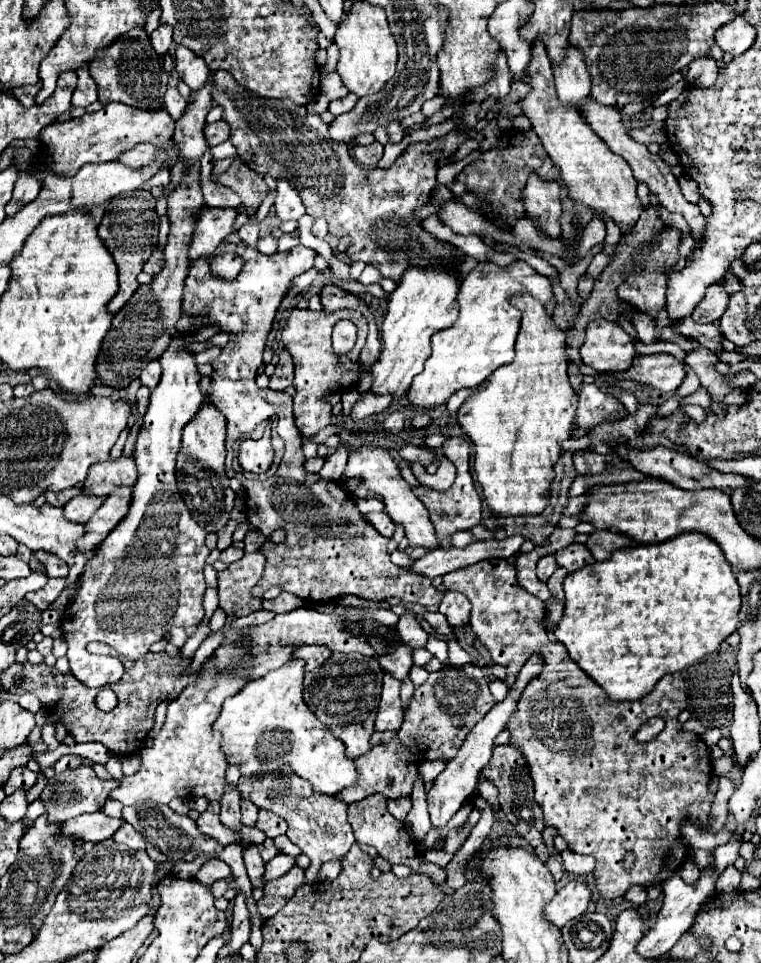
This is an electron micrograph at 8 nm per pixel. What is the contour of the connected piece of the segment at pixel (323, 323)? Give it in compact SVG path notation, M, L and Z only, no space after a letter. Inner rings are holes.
M294 309L290 313L290 317L288 317L288 321L284 323L284 329L282 329L282 341L284 341L284 347L290 351L290 355L294 359L294 367L296 367L296 375L294 375L294 387L296 387L294 419L296 419L296 427L300 429L300 433L304 437L310 437L316 431L320 431L322 427L330 425L330 403L326 401L326 395L354 387L354 383L356 383L356 379L362 371L362 367L360 367L356 358L358 358L366 343L367 333L367 321L364 321L364 317L360 313L352 313L350 309L342 309L340 313ZM340 319L348 319L357 327L355 347L344 357L338 357L332 351L332 339L330 339L332 329Z

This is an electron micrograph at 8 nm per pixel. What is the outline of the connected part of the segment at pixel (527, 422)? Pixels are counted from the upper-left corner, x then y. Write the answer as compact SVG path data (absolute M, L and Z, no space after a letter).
M514 295L514 307L522 309L520 331L516 341L516 357L510 365L500 367L488 379L486 387L472 393L458 409L458 425L474 443L474 471L490 509L502 517L508 515L538 515L550 503L548 487L554 479L554 463L562 453L562 443L570 439L570 423L578 409L578 395L568 381L566 361L566 335L556 327L546 307L530 295Z

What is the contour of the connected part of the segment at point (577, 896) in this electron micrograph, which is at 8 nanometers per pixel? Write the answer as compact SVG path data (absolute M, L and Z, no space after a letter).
M574 879L562 887L556 897L544 907L544 917L556 925L564 927L568 921L580 917L590 903L590 885L586 881Z

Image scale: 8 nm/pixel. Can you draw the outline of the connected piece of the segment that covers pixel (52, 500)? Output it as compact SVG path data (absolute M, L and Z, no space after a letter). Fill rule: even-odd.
M80 485L80 489L78 487L74 487L74 489L66 489L66 491L60 491L60 493L46 493L44 497L46 497L46 501L50 503L50 505L54 505L54 507L64 507L72 497L76 497L76 495L80 495L82 493L82 485Z

